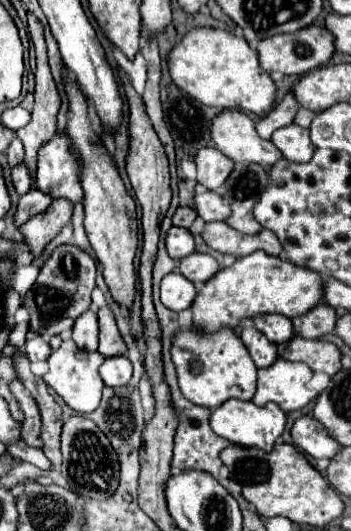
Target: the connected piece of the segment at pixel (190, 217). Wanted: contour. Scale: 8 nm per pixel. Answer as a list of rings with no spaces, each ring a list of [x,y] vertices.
[[[179,207],[179,209],[175,211],[175,215],[173,215],[173,225],[175,225],[175,227],[189,229],[195,219],[197,219],[195,209],[191,209],[191,207]]]

